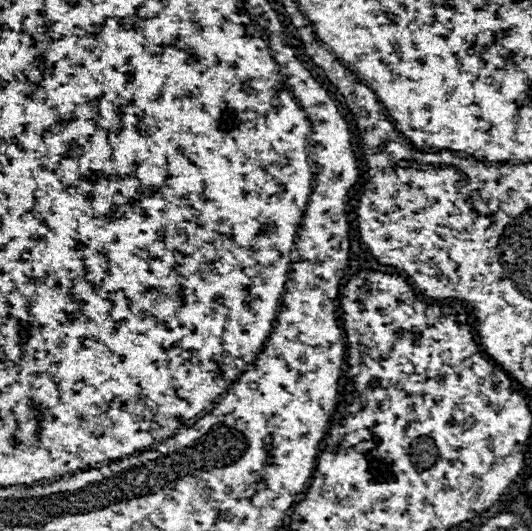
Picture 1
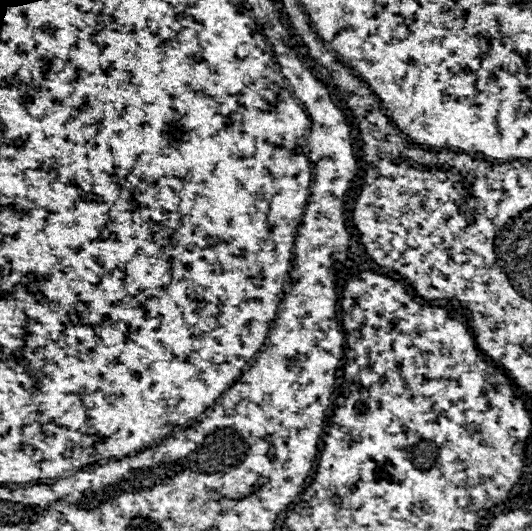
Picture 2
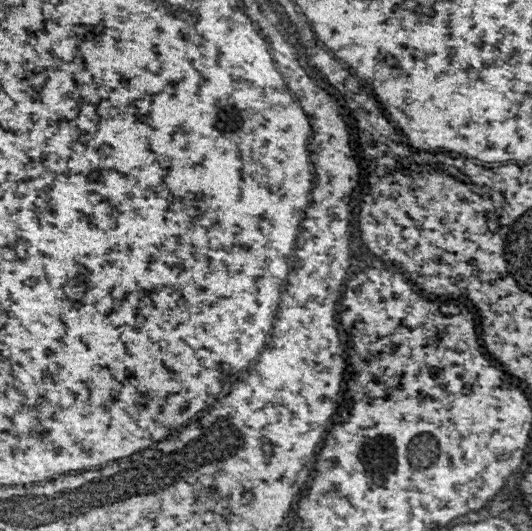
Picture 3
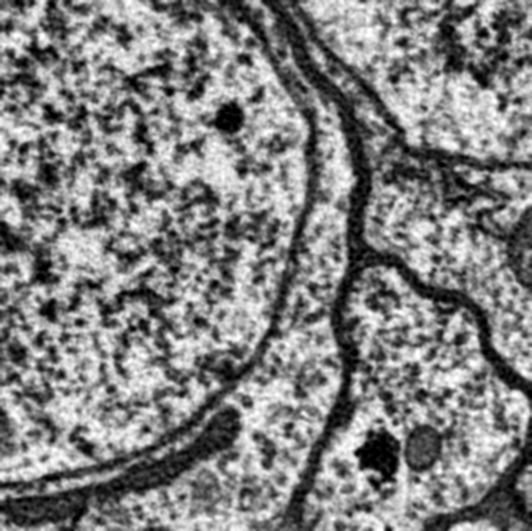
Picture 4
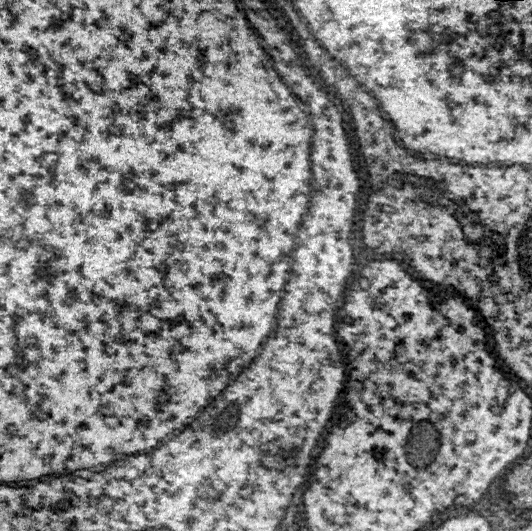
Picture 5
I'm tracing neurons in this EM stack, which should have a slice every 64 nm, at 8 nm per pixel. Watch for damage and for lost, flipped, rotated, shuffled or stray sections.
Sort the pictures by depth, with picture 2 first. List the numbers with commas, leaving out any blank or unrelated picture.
2, 1, 3, 4, 5

